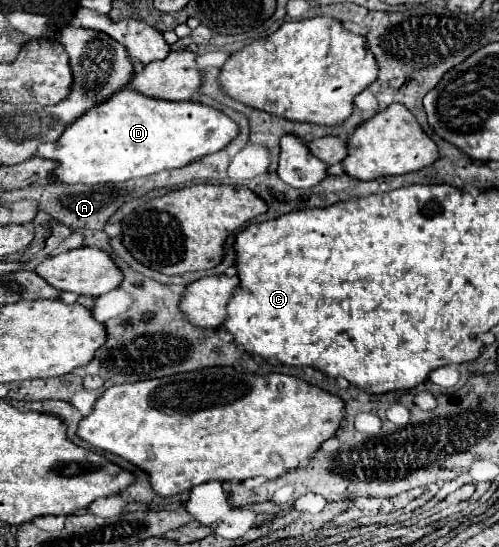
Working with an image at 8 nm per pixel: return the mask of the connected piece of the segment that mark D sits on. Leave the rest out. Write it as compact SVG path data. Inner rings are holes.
M125 87L69 125L57 143L41 145L37 155L59 161L53 179L61 183L121 183L189 165L199 157L225 149L237 135L239 125L215 107L199 101L151 99Z

